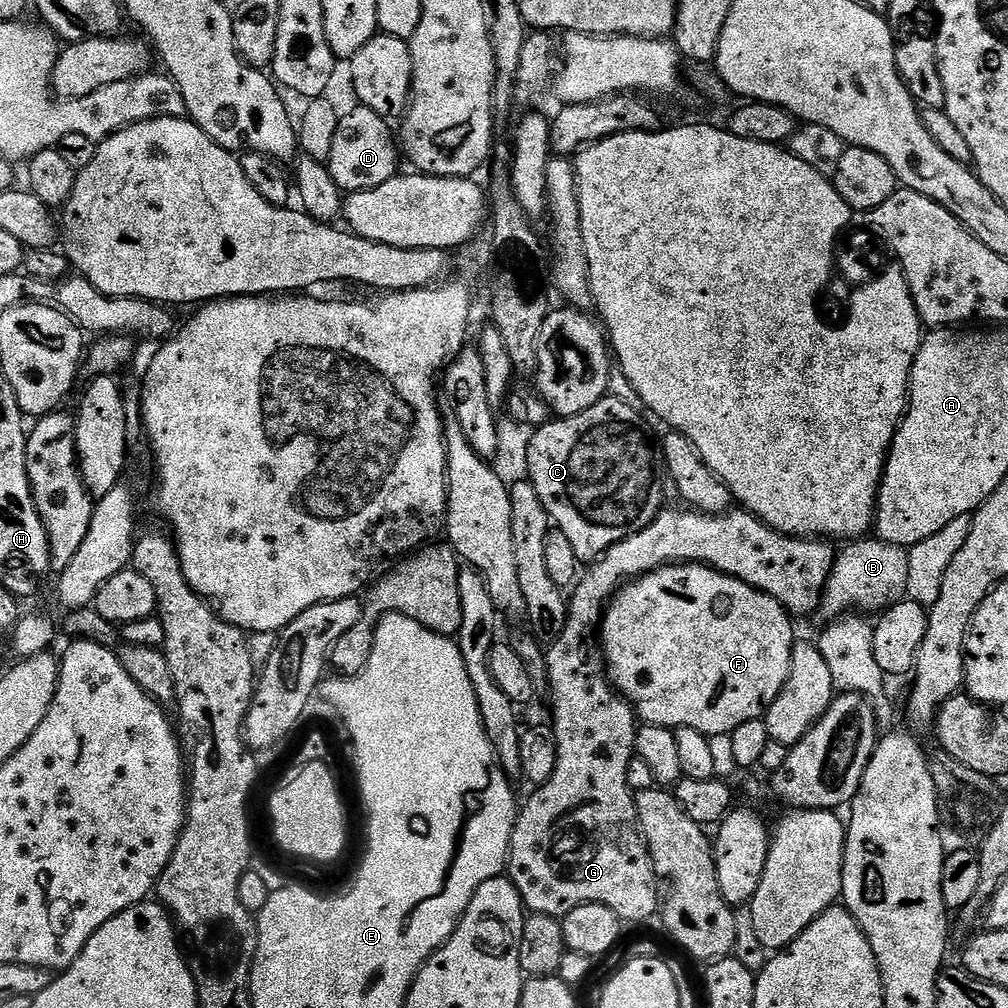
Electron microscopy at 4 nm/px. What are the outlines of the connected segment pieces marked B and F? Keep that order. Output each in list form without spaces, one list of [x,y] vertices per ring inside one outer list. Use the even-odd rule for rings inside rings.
[[[860,538],[845,548],[837,555],[824,588],[823,611],[826,610],[830,616],[839,615],[843,610],[880,612],[907,595],[909,556],[905,547],[890,545],[879,538]]]
[[[665,564],[653,572],[645,572],[639,578],[632,578],[608,601],[604,610],[604,619],[600,621],[598,639],[606,661],[606,671],[612,687],[632,706],[632,711],[644,724],[653,724],[659,728],[693,728],[703,736],[726,736],[731,734],[742,722],[750,722],[763,717],[774,698],[782,690],[790,674],[792,645],[798,636],[792,633],[793,617],[774,598],[770,598],[757,588],[751,588],[738,578],[709,568],[707,564]]]

